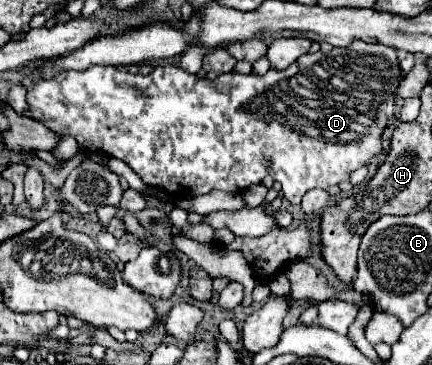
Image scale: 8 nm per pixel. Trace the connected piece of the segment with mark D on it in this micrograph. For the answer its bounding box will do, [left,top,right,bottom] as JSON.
[23,42,401,204]

